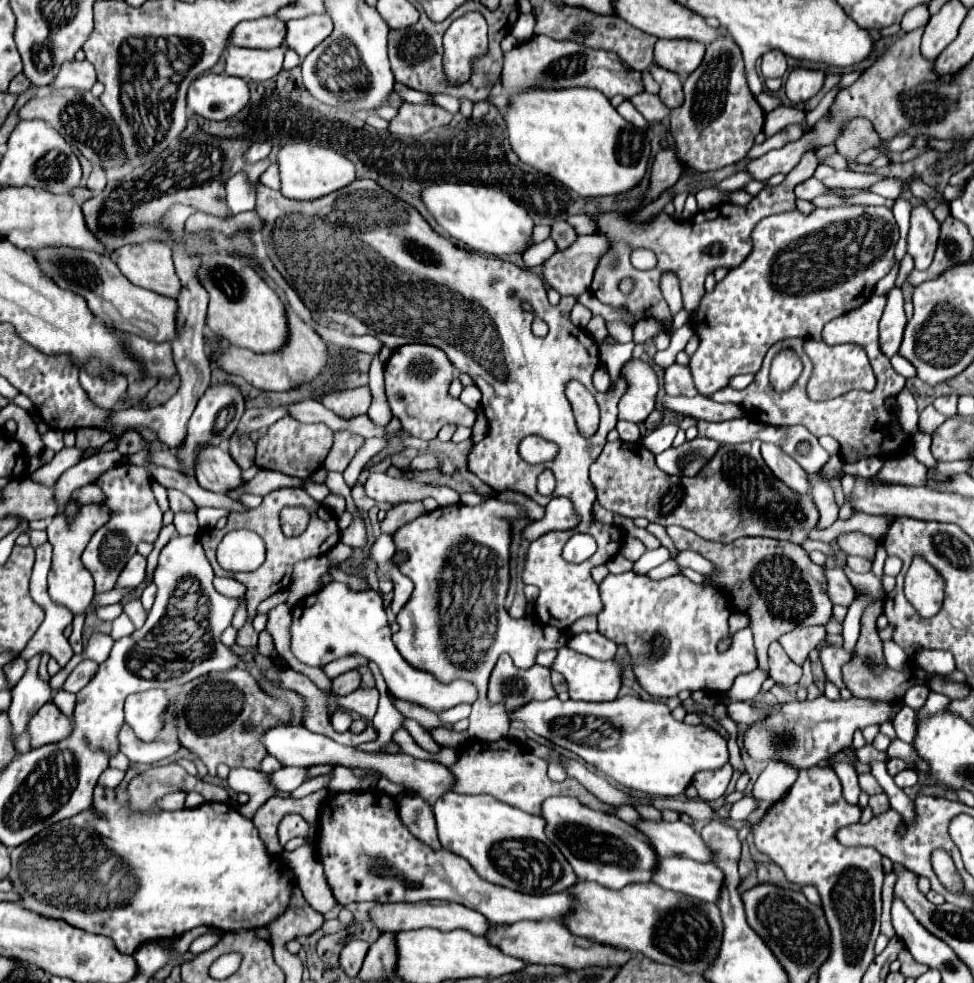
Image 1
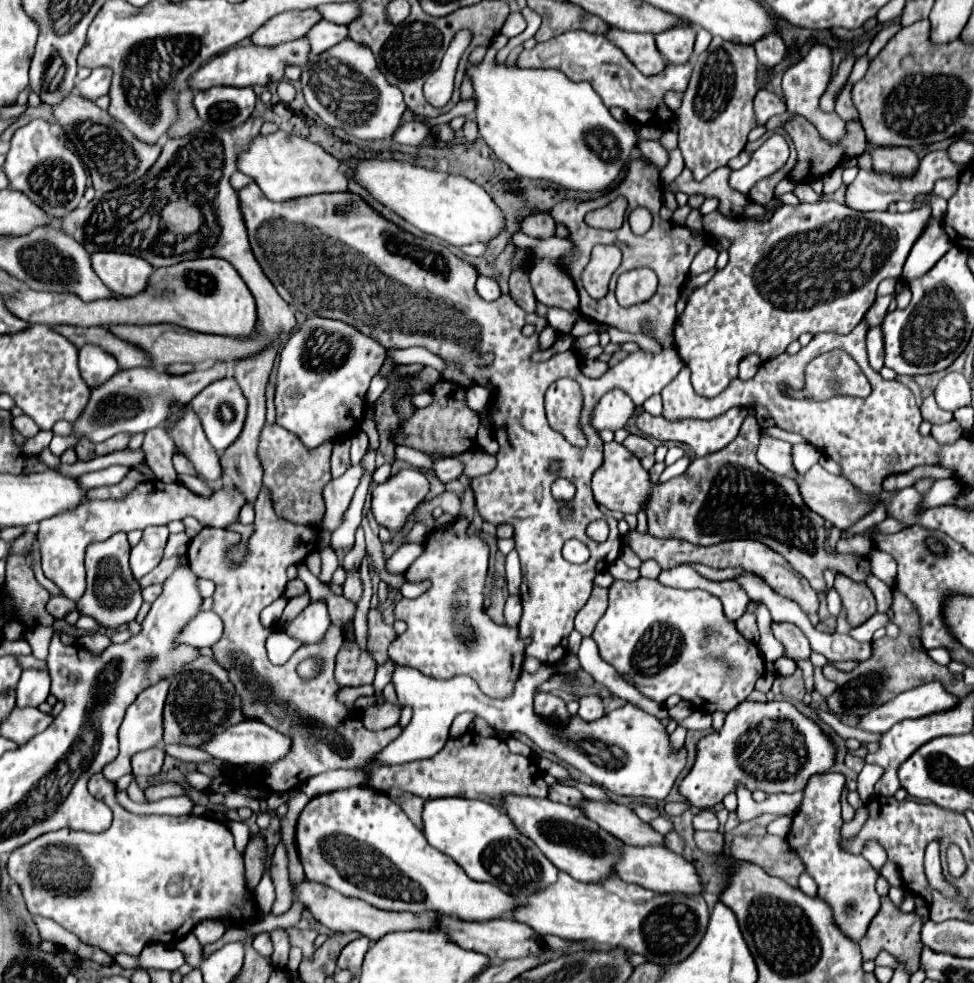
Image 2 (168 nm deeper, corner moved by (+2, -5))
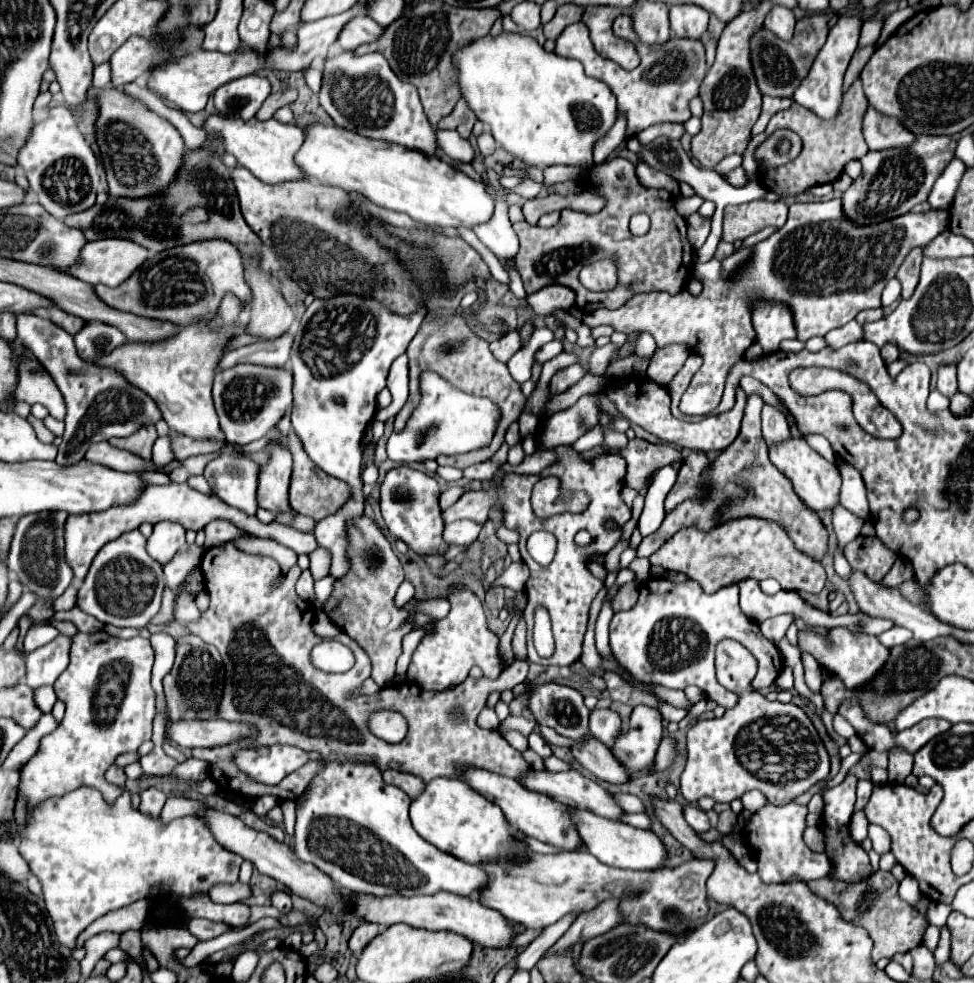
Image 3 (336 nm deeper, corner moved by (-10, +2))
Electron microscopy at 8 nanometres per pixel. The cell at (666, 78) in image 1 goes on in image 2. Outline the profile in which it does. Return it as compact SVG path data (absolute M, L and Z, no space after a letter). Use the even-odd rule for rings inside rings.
M613 28L613 36L607 36L613 44L617 44L625 56L645 74L645 76L657 76L665 70L667 62L655 48L655 36L649 34L633 34L633 32L621 32Z

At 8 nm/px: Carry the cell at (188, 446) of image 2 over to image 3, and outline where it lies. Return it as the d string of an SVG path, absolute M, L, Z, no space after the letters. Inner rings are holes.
M227 293L209 321L195 321L181 327L175 335L153 341L153 343L123 343L111 353L105 353L93 361L97 367L109 367L121 373L129 385L141 389L153 401L167 421L169 429L195 437L195 439L213 439L223 437L217 421L217 413L211 399L211 385L221 357L229 351L229 341L237 335L237 329L245 329L245 305L233 295Z

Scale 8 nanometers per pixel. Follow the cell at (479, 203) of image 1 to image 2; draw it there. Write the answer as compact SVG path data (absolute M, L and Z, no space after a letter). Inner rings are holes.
M363 160L353 162L355 178L365 186L379 202L403 216L415 228L431 234L457 248L469 244L489 244L503 230L507 230L507 218L493 198L471 180L461 176L445 176L413 164L401 164L397 160Z

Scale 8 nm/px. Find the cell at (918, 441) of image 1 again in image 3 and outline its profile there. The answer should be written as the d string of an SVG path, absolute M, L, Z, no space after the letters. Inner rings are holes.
M933 389L933 391L931 391L931 395L929 395L929 401L927 401L927 407L929 407L929 411L931 411L931 413L943 411L943 409L947 409L947 407L949 407L949 399L947 399L943 393L939 393L937 389Z

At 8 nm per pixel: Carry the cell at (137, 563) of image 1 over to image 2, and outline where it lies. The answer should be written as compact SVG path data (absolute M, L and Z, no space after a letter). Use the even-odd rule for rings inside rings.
M149 526L143 530L141 542L131 550L131 570L135 580L141 580L161 562L167 536L167 526Z

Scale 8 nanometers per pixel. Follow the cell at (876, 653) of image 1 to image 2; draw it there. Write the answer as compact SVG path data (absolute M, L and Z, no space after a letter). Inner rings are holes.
M835 574L833 588L839 592L843 600L843 608L847 612L847 620L851 628L861 626L865 620L869 620L877 612L875 596L865 582L855 582L845 574Z

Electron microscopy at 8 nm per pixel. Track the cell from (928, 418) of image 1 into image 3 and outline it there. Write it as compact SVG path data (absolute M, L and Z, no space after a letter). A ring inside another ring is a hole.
M953 363L937 367L937 389L947 397L951 397L957 391L957 371Z

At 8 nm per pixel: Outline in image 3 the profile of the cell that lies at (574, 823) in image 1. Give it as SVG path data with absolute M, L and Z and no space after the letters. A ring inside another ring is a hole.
M467 767L461 769L461 781L465 781L473 791L477 789L479 795L483 795L485 799L493 801L497 807L501 807L507 823L521 831L527 837L535 837L543 843L561 847L565 851L573 851L573 849L581 849L581 841L577 841L577 833L573 833L573 825L569 825L569 817L565 817L565 805L555 803L549 797L543 797L541 793L533 793L529 789L525 789L523 785L519 785L515 779L509 777L501 777L497 773L485 771L485 769L477 769L477 767Z

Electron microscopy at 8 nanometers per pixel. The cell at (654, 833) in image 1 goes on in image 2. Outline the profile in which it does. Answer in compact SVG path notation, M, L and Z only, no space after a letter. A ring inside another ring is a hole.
M587 800L581 804L585 816L595 820L601 828L609 834L621 838L625 844L631 846L645 846L645 844L665 844L665 836L651 828L651 824L643 822L629 806L621 806L615 802L603 804Z

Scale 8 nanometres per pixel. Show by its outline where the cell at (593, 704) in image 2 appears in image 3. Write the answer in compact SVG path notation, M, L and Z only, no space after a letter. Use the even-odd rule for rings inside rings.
M595 709L589 719L589 733L611 749L621 735L621 717L609 709Z

